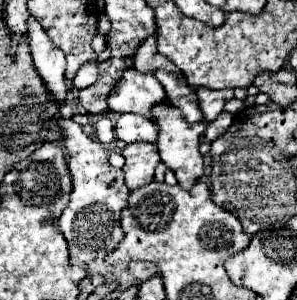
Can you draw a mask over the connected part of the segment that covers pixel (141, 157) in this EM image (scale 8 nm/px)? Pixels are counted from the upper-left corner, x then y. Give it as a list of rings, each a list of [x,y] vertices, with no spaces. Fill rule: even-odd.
[[[134,142],[122,150],[122,156],[126,158],[124,180],[130,190],[148,186],[154,180],[154,168],[160,162],[160,156],[154,144]]]

